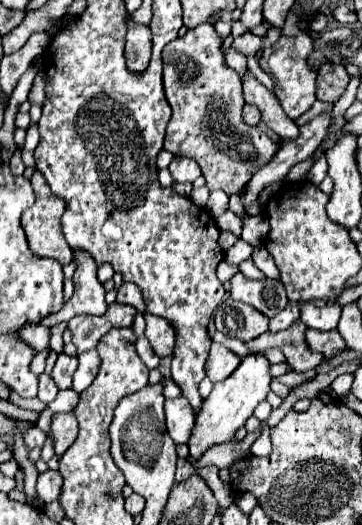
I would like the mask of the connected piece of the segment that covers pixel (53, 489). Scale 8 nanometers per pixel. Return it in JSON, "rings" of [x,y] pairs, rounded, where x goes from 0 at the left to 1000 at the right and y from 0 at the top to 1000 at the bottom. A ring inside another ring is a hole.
{"rings":[[[133,895],[133,899],[110,903],[99,933],[105,933],[110,952],[149,956],[166,945],[166,933],[171,933],[171,903],[149,899],[149,895]]]}

